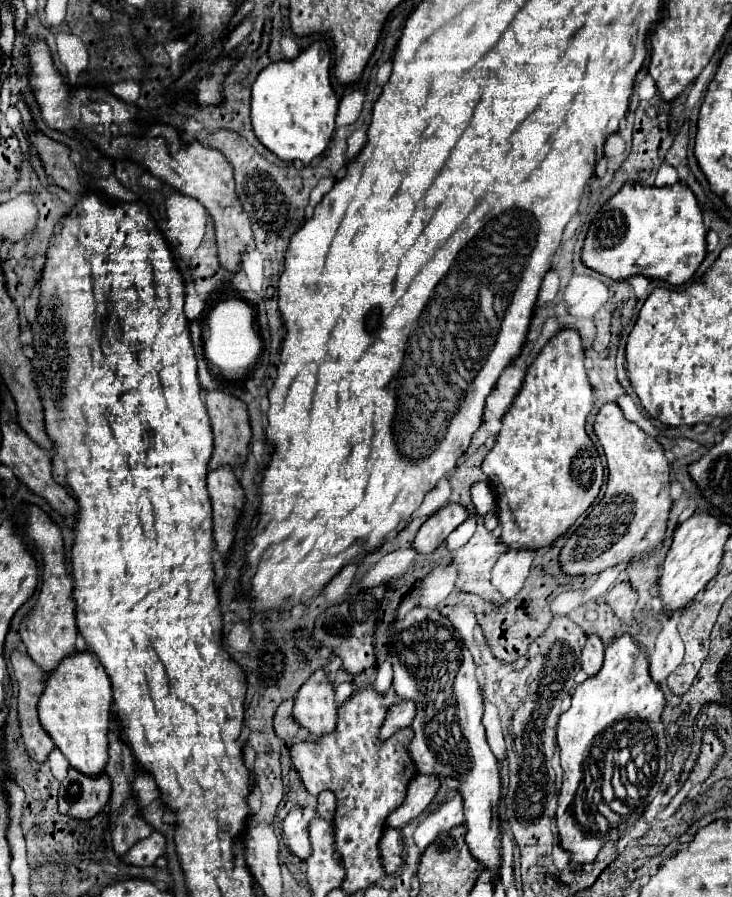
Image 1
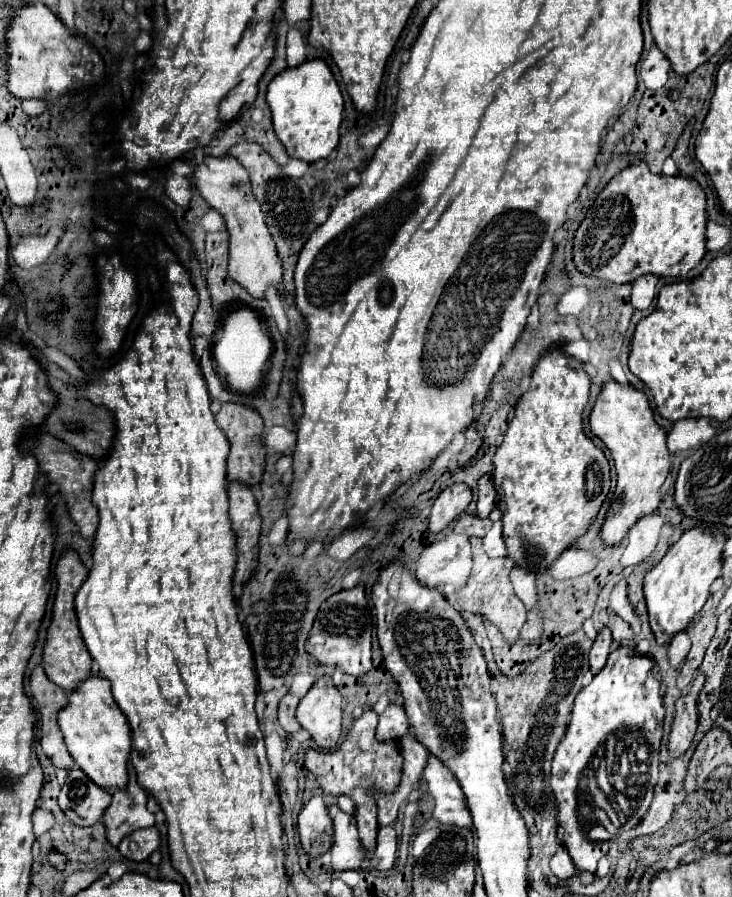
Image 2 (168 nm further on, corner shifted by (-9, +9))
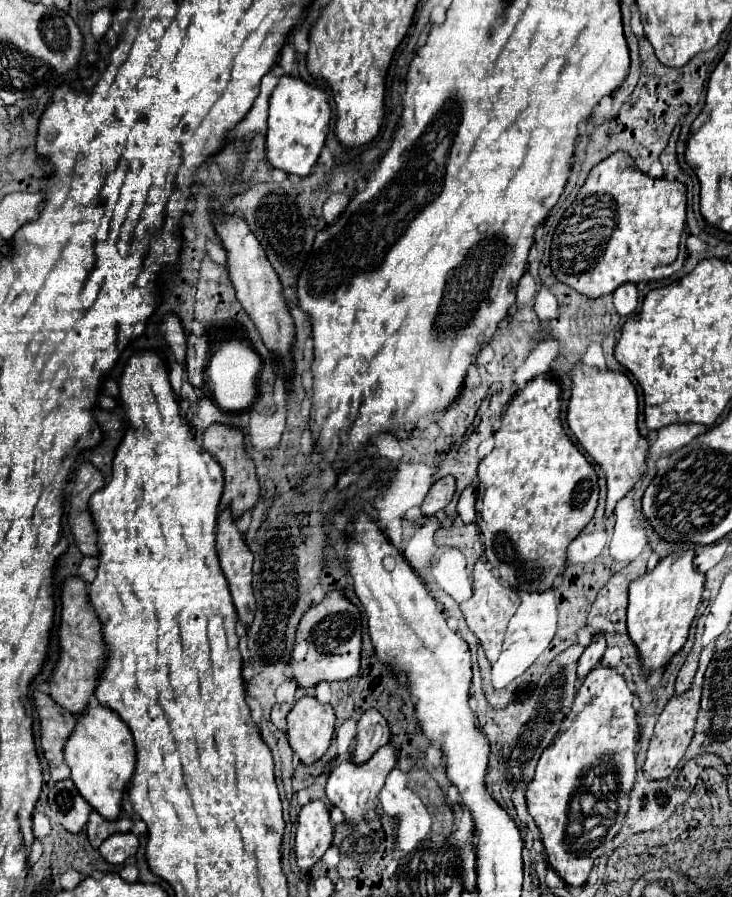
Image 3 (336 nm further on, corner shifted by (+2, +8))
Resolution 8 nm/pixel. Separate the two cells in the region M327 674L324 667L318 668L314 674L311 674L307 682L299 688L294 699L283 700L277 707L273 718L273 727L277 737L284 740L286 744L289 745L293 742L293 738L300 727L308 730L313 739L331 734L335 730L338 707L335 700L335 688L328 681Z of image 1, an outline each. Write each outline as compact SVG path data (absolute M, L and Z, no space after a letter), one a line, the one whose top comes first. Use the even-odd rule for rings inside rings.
M324 667L318 668L294 696L293 719L298 726L308 730L313 739L331 734L336 726L338 707L335 700L335 688L328 681L327 674Z
M289 698L288 700L283 700L280 706L277 707L273 718L275 734L288 745L293 742L293 738L300 728L297 722L295 722L295 719L293 719L293 708L294 699Z

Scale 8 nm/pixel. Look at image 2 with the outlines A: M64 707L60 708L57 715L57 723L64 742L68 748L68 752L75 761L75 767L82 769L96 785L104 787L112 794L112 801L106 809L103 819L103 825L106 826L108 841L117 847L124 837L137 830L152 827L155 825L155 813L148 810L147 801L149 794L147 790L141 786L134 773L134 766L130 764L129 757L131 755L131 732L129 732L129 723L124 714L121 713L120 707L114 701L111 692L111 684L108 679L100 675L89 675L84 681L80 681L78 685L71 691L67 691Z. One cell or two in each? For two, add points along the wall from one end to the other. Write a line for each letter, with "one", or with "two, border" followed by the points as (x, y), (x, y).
A: two, border (129, 762), (126, 765), (127, 782), (123, 786), (113, 788), (110, 791)

